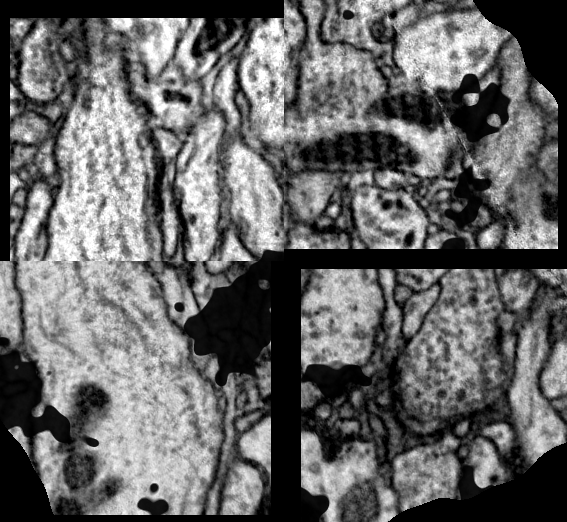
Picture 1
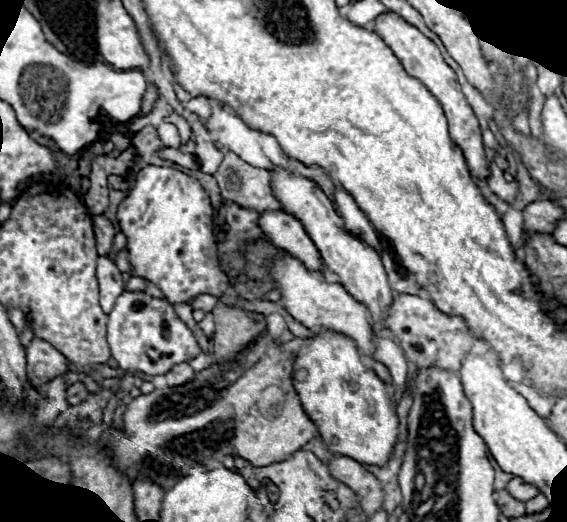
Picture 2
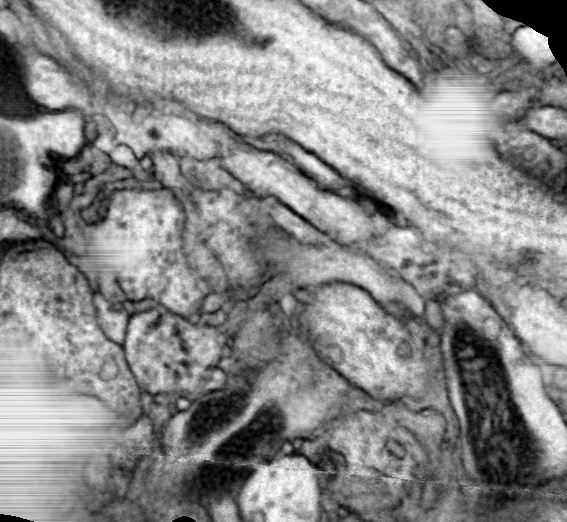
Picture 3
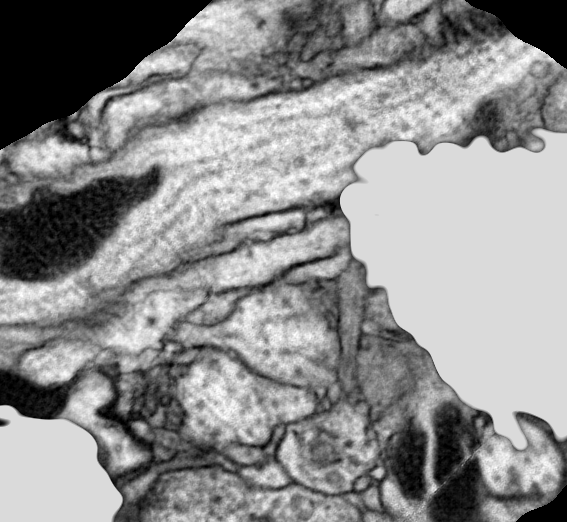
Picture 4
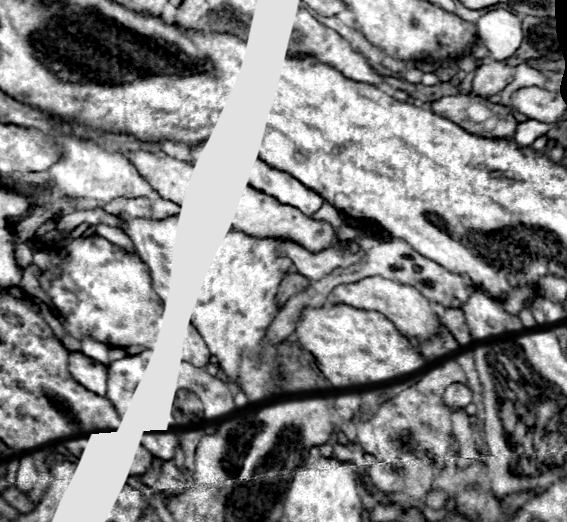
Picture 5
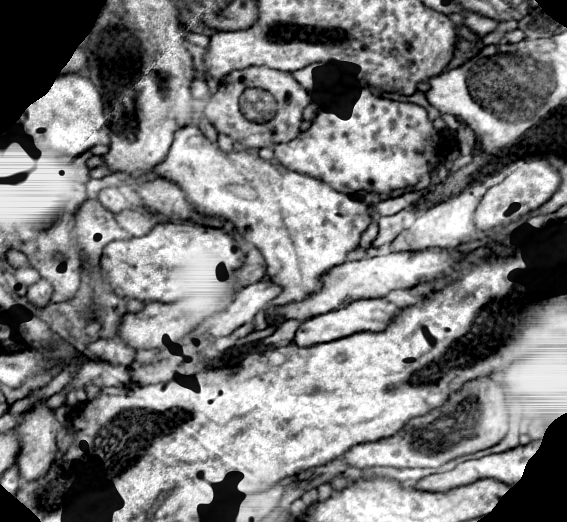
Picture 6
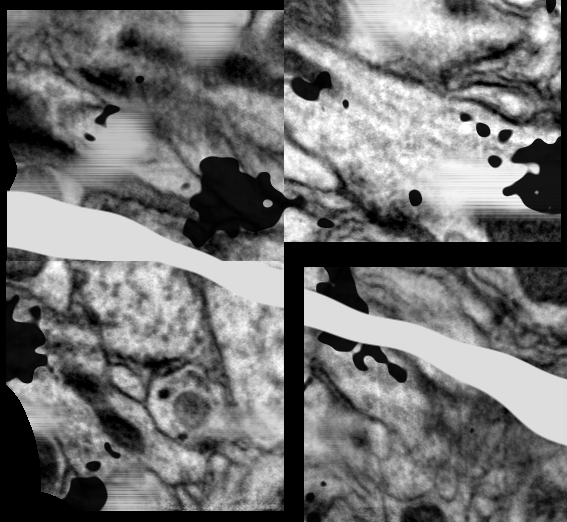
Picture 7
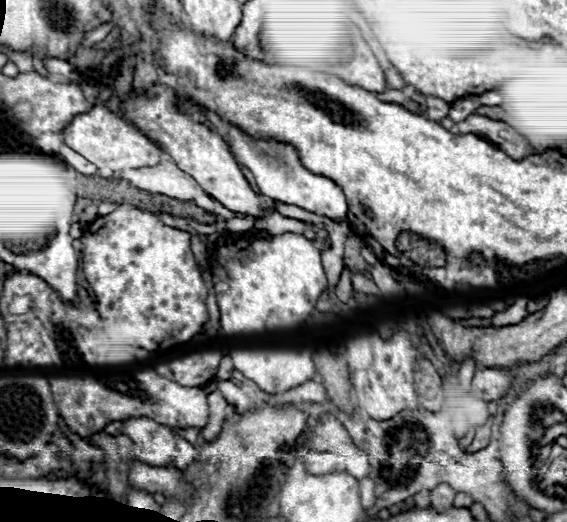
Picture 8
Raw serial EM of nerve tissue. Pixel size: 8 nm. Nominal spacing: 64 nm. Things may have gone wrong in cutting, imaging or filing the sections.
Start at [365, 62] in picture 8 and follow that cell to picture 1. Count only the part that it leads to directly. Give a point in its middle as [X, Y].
[2, 301]

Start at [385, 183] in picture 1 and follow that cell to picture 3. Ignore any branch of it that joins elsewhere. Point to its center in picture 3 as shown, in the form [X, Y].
[218, 379]

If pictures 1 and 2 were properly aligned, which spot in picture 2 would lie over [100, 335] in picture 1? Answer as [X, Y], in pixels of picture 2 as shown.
[322, 85]

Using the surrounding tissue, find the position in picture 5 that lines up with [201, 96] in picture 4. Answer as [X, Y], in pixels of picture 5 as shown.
[323, 43]

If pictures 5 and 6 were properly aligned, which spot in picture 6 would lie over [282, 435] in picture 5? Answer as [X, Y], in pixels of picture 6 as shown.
[140, 134]

